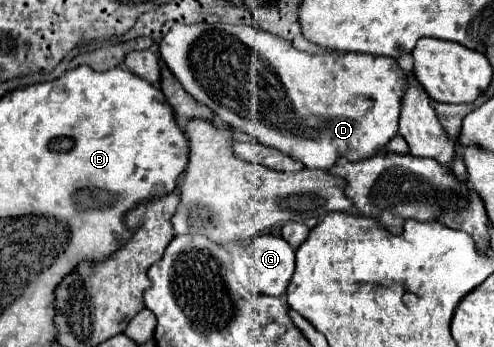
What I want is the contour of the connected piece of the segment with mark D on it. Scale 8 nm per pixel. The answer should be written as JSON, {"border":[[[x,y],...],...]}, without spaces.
{"border":[[[176,23],[172,25],[172,29],[168,31],[168,35],[162,39],[160,43],[160,57],[164,59],[164,63],[168,65],[168,69],[174,73],[174,77],[184,85],[184,89],[200,103],[208,105],[224,123],[228,123],[232,129],[238,131],[246,131],[250,133],[256,141],[260,141],[262,145],[274,147],[298,161],[302,161],[308,169],[316,167],[316,169],[324,169],[328,171],[334,161],[342,155],[348,161],[360,161],[366,157],[376,155],[378,151],[382,151],[386,147],[386,143],[398,133],[398,119],[400,119],[400,105],[402,105],[402,95],[408,87],[404,71],[398,67],[398,63],[392,57],[372,57],[368,53],[328,53],[328,55],[308,55],[304,51],[292,49],[292,45],[288,45],[288,41],[272,35],[272,33],[264,33],[258,31],[250,25],[224,25],[224,23],[216,23],[216,25],[208,25],[208,23],[194,23],[194,25],[182,25]]]}

